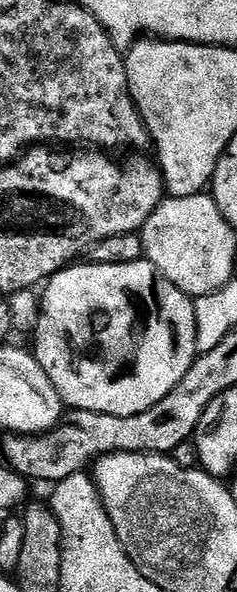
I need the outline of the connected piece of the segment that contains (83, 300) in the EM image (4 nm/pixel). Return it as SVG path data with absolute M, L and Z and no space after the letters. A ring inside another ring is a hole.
M146 259L133 263L121 263L120 265L83 264L72 264L46 282L41 293L39 322L33 334L35 358L41 363L45 375L49 375L49 379L59 392L64 406L70 407L72 410L101 411L105 415L137 415L141 411L149 411L149 407L153 407L153 403L161 403L161 399L165 399L165 395L169 395L169 391L173 391L173 387L177 387L177 383L181 383L181 379L185 379L185 371L189 371L189 367L196 359L195 302L173 283L169 283L169 279L161 276L159 268Z

